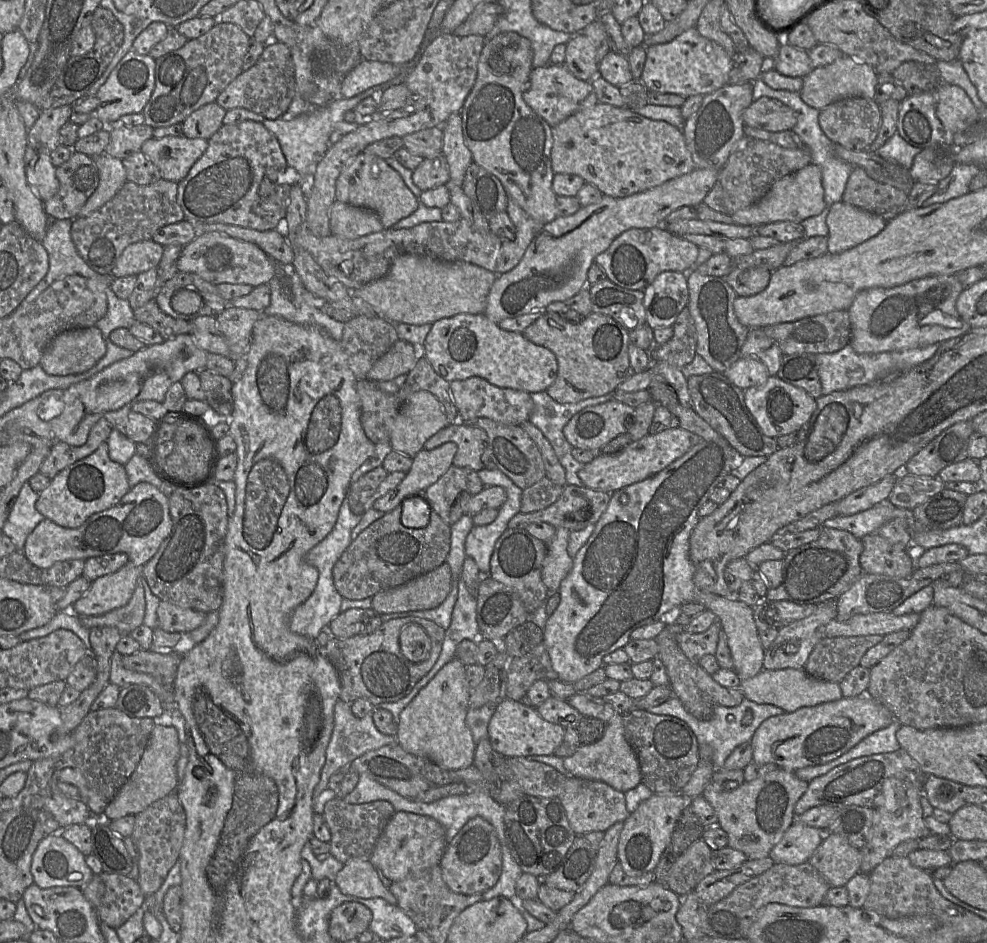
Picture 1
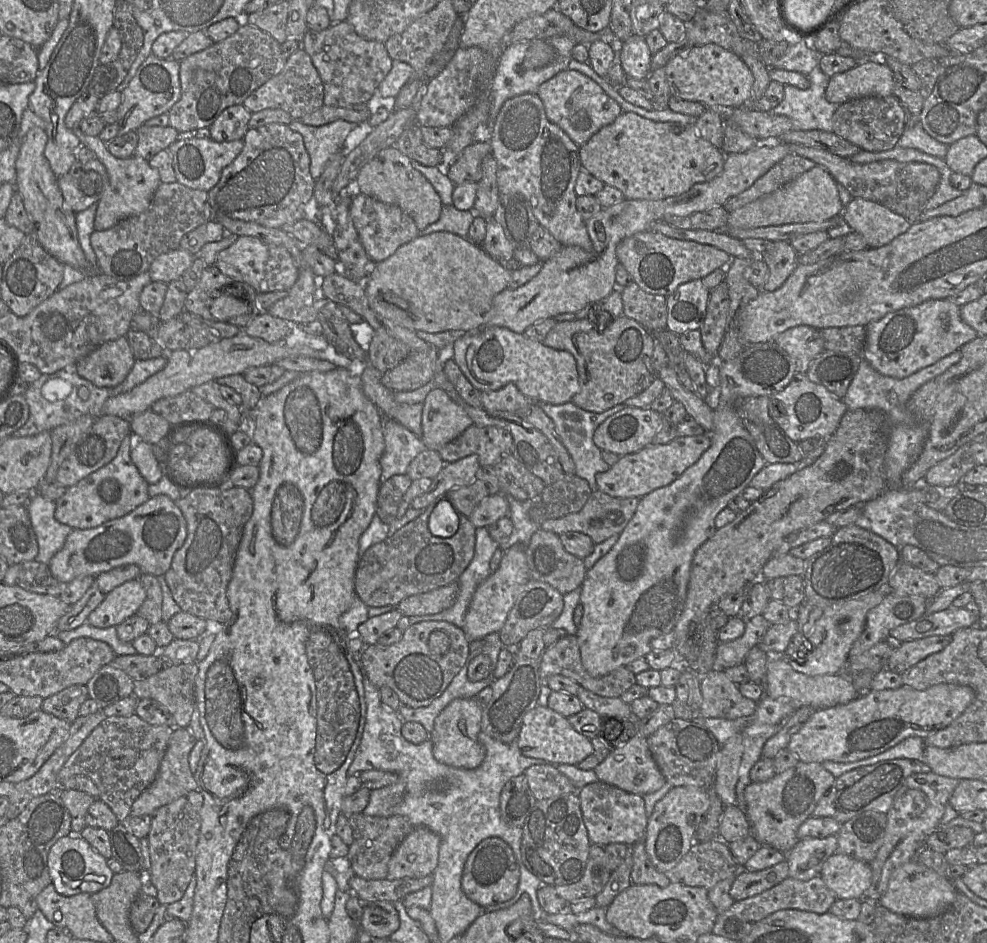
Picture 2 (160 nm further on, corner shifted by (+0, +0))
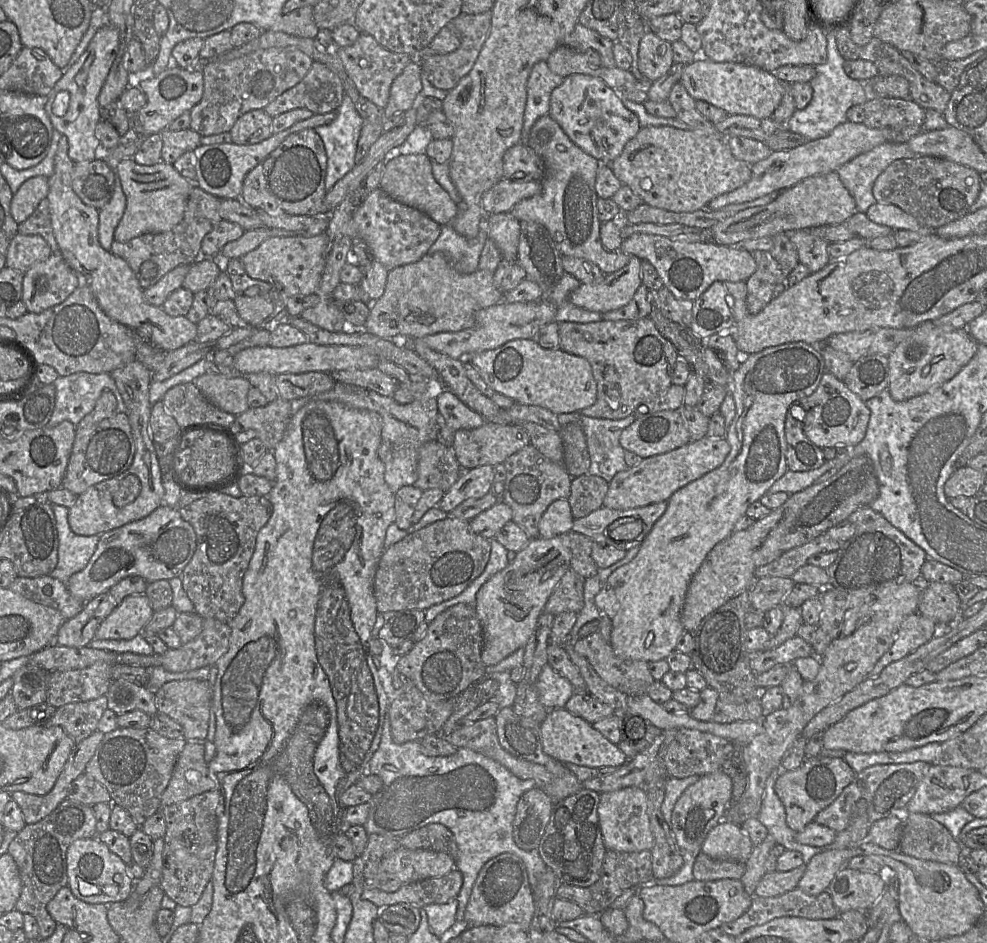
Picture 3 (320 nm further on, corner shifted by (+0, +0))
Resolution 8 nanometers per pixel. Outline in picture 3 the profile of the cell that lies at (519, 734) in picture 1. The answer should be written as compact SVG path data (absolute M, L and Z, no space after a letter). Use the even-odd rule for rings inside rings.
M566 709L549 710L545 720L539 725L542 747L545 754L562 762L572 763L594 769L602 767L620 767L627 762L627 757L593 726Z

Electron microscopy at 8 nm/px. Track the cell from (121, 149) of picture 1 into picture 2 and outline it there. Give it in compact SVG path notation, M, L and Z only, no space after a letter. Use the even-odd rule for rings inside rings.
M141 126L137 129L137 146L134 157L150 159L179 140L179 131L170 126Z

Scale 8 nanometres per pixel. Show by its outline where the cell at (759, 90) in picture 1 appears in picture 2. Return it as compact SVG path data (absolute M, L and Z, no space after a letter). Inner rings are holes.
M817 66L808 75L811 85L807 89L784 85L784 98L771 112L790 118L794 130L833 131L833 115L840 104L826 99L830 77Z

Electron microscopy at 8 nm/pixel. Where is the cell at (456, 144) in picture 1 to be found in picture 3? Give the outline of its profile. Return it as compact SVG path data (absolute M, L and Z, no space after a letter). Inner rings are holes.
M511 212L490 214L488 236L501 252L502 257L517 261L520 223Z

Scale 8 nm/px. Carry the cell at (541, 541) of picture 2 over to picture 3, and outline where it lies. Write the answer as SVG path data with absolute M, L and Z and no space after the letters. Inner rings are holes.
M572 531L558 537L570 549L570 570L585 579L598 574L599 568L591 556L592 544L594 543L592 539Z

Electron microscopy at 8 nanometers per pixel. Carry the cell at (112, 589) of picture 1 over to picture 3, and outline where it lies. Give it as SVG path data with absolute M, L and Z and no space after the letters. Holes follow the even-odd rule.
M146 594L125 597L98 626L96 639L129 640L142 633L154 610Z

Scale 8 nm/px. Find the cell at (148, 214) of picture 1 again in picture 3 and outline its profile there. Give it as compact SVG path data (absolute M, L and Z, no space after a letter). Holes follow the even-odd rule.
M194 186L190 191L183 219L174 228L162 233L143 234L124 243L114 240L110 252L124 259L141 286L149 288L176 267L210 258L201 253L201 244L203 238L222 221L219 207L218 197Z

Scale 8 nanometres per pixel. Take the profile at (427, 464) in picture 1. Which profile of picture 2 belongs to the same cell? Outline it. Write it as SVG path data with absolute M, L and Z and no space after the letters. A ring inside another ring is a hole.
M477 455L446 463L432 479L429 489L410 503L410 508L425 509L436 499L444 497L448 491L471 484L476 480L476 472L480 467Z

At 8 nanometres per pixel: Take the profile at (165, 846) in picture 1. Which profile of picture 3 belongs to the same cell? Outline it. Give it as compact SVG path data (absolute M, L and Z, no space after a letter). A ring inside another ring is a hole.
M213 790L160 809L166 821L160 887L179 906L192 907L211 882L217 851L220 799L219 791Z

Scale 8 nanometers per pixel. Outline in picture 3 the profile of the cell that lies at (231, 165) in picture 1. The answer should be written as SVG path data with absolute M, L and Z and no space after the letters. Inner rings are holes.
M304 129L288 135L269 156L253 168L243 181L240 199L253 209L262 209L270 214L316 216L323 214L326 196L325 178L327 154L321 137L313 129Z

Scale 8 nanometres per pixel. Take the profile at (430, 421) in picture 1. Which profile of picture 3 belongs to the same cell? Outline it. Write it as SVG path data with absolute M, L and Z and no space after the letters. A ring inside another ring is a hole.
M444 391L438 396L437 408L447 426L454 432L479 428L487 423L479 413L470 409L451 391Z

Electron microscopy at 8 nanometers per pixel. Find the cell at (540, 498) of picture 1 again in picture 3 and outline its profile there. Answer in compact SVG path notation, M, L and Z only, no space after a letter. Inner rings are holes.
M595 475L574 477L567 501L573 518L586 517L601 508L609 488L609 482Z

